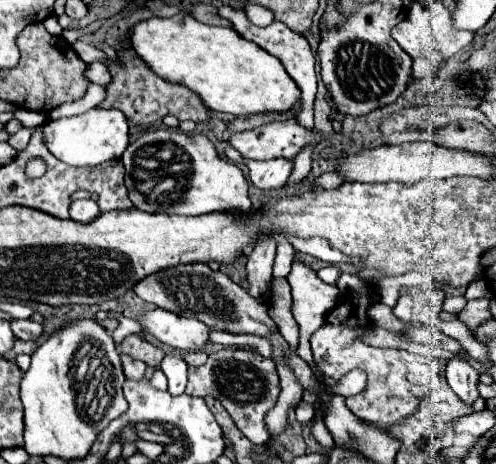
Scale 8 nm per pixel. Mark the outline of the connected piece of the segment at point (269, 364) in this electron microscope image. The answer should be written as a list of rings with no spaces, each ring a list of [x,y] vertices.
[[[221,350],[211,354],[207,362],[199,368],[189,368],[187,394],[189,396],[213,396],[229,412],[235,426],[249,438],[253,444],[267,444],[269,430],[265,426],[265,414],[275,406],[279,396],[279,376],[273,360],[261,358],[251,350]]]

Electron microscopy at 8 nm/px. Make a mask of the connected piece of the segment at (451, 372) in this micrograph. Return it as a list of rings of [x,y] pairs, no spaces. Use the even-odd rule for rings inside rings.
[[[455,356],[445,370],[447,382],[451,386],[451,390],[465,402],[465,404],[473,404],[479,398],[479,390],[477,390],[477,382],[479,382],[479,374],[465,362],[463,356]]]

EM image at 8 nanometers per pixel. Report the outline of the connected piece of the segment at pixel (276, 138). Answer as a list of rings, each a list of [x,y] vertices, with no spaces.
[[[285,120],[237,132],[229,144],[247,160],[271,160],[293,158],[313,138],[319,138],[319,132],[305,130],[297,120]]]

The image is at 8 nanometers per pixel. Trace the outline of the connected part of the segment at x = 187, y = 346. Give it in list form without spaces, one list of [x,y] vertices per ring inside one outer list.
[[[149,310],[139,316],[143,330],[151,332],[163,344],[169,344],[177,350],[203,350],[209,344],[209,328],[193,318],[177,316],[169,310]]]

